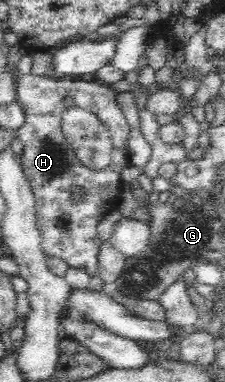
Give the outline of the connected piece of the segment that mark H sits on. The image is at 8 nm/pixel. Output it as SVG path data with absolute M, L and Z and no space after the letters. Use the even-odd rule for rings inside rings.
M28 71L24 74L18 73L16 76L18 88L16 88L16 101L24 105L24 113L26 113L26 122L16 130L18 140L22 142L23 150L20 157L22 172L32 189L35 205L33 206L34 219L36 219L36 231L40 233L40 251L44 255L44 259L61 258L71 268L80 268L91 277L97 274L97 265L99 262L99 253L103 241L97 233L97 225L108 213L117 208L120 192L123 182L120 174L130 162L128 158L128 139L130 138L130 125L126 121L116 96L118 88L100 84L96 80L84 81L80 79L72 79L70 77L55 78L47 75L34 75ZM70 107L80 107L88 109L96 114L100 121L106 125L112 139L111 162L104 170L88 170L84 168L80 162L76 160L73 152L70 150L68 143L62 136L60 128L60 115ZM72 185L78 185L84 188L84 200L74 204L69 200L69 188Z

